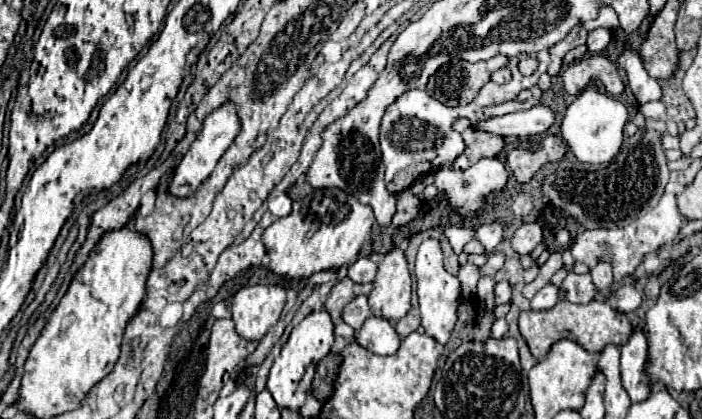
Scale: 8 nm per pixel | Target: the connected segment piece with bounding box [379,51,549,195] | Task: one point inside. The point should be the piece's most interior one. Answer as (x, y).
(415, 135)

